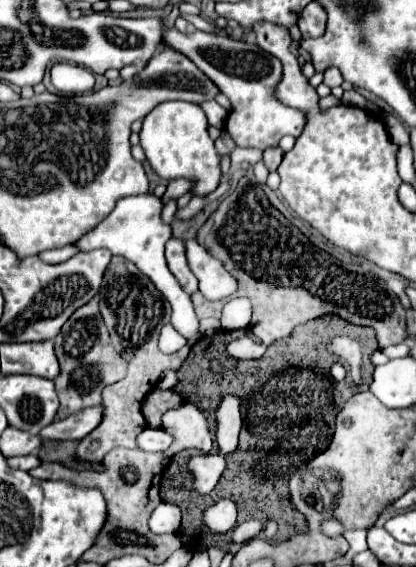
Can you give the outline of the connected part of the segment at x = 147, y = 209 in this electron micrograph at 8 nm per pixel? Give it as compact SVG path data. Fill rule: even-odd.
M134 195L134 197L122 197L114 211L88 235L84 235L80 239L80 243L76 243L76 247L80 251L90 251L90 249L108 249L112 255L122 255L128 261L132 261L152 283L154 287L168 299L168 303L172 305L174 313L172 313L172 327L186 339L192 339L194 335L200 333L198 327L198 317L192 309L192 301L190 295L186 291L182 291L182 287L178 285L178 281L174 279L174 275L170 273L165 259L165 244L172 236L171 226L162 221L162 207L164 201L156 195Z

